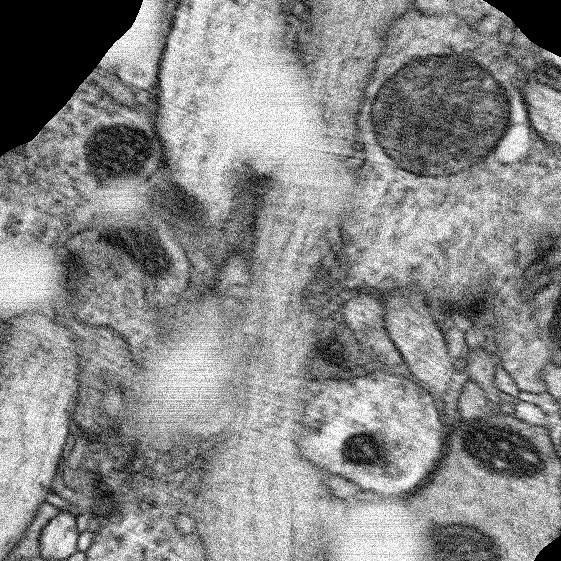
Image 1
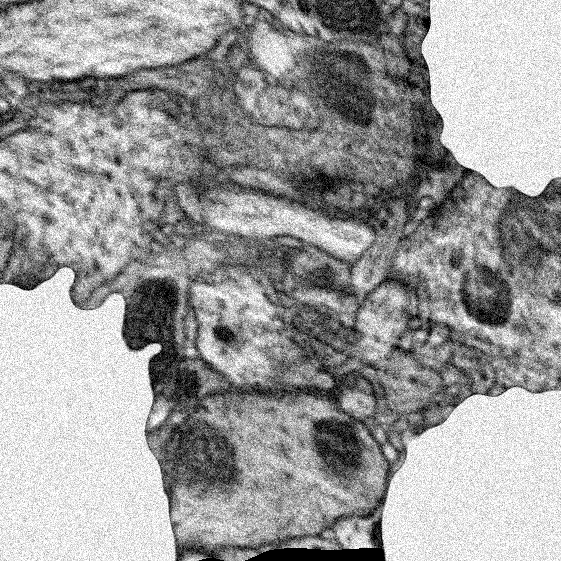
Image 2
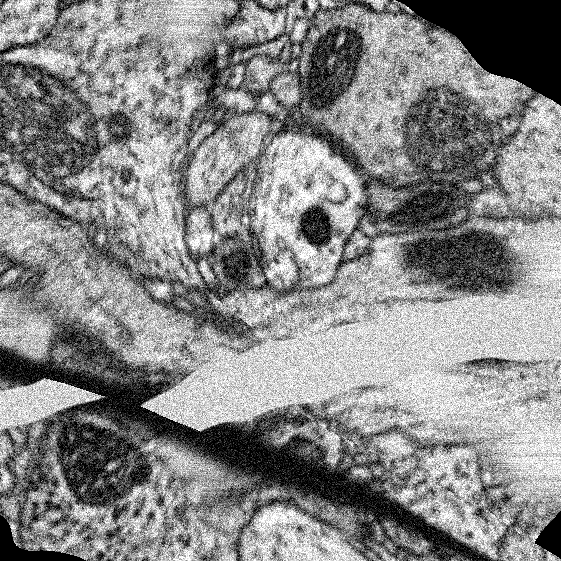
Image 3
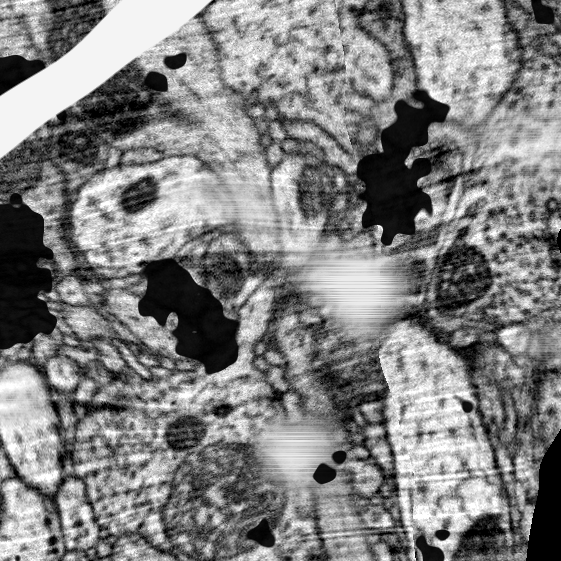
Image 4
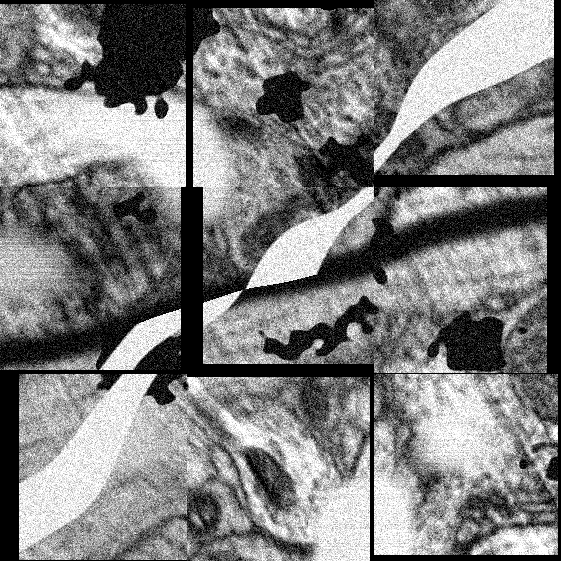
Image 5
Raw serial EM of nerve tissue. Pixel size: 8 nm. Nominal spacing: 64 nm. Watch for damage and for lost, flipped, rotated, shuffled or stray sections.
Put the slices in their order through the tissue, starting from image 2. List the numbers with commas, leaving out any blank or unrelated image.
2, 4, 3, 1, 5

